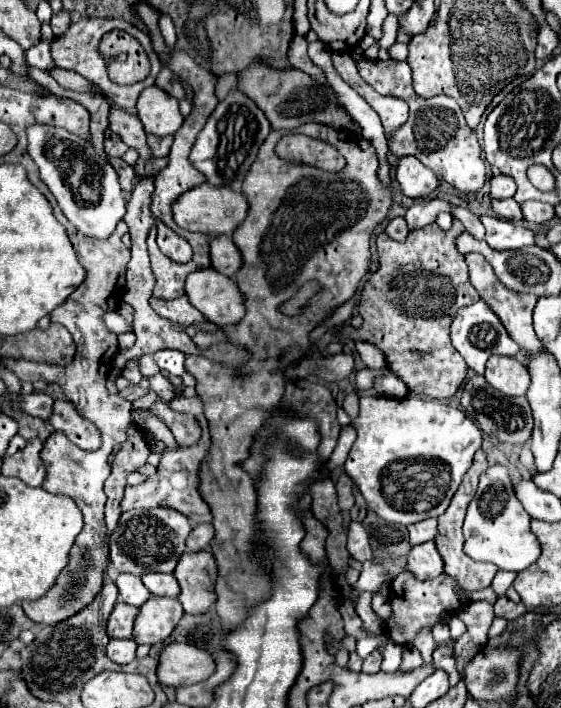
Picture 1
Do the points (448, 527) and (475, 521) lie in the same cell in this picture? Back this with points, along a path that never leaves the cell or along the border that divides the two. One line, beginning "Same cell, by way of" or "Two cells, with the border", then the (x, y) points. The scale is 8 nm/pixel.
Two cells, with the border (478, 482), (478, 490), (474, 500), (471, 500), (467, 508), (462, 527), (464, 532), (463, 550), (469, 558), (477, 562)

